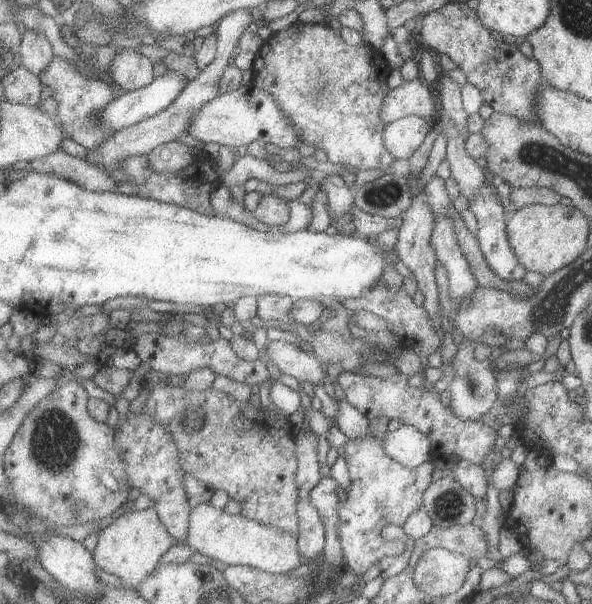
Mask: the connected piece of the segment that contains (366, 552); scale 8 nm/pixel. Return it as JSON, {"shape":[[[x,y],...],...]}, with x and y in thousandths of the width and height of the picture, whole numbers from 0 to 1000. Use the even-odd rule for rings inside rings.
{"shape":[[[639,690],[625,697],[625,719],[613,727],[593,727],[584,740],[584,758],[593,781],[593,810],[588,825],[574,836],[574,881],[584,912],[586,939],[603,954],[613,954],[627,937],[640,932],[650,914],[642,912],[649,901],[645,879],[650,871],[669,869],[681,873],[694,851],[715,839],[716,813],[731,800],[733,778],[728,765],[718,765],[706,775],[691,776],[659,758],[645,742],[645,724],[654,715],[659,695]]]}

